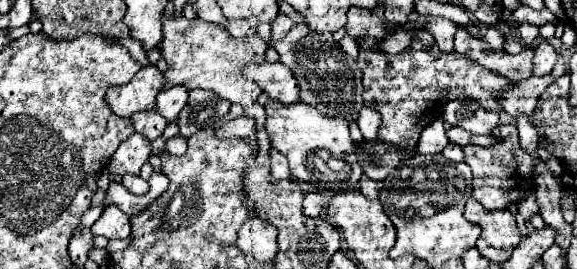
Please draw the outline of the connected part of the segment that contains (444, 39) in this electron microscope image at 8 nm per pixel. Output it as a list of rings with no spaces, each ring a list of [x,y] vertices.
[[[430,18],[426,22],[428,32],[436,38],[436,44],[442,52],[452,52],[454,50],[454,34],[456,34],[456,24],[446,20],[446,18]]]

